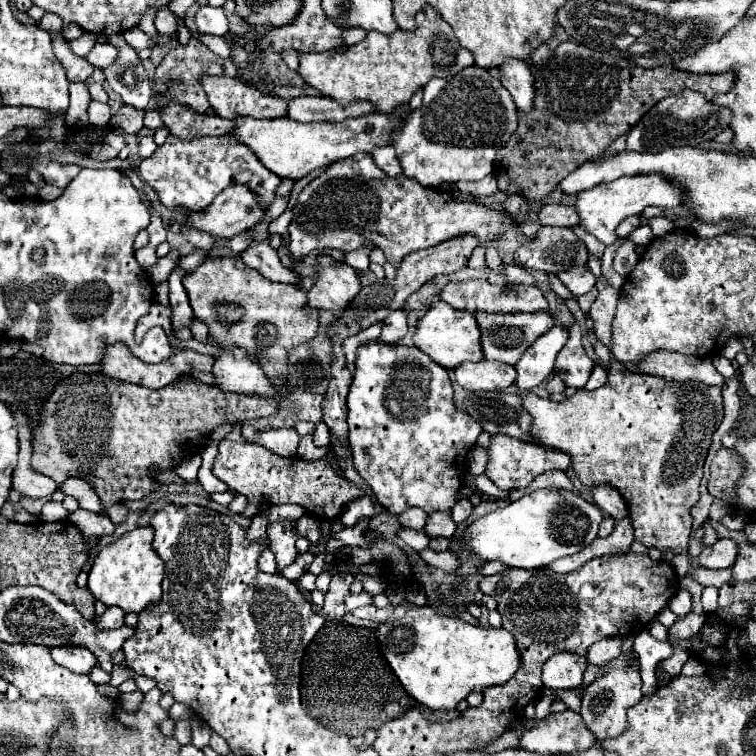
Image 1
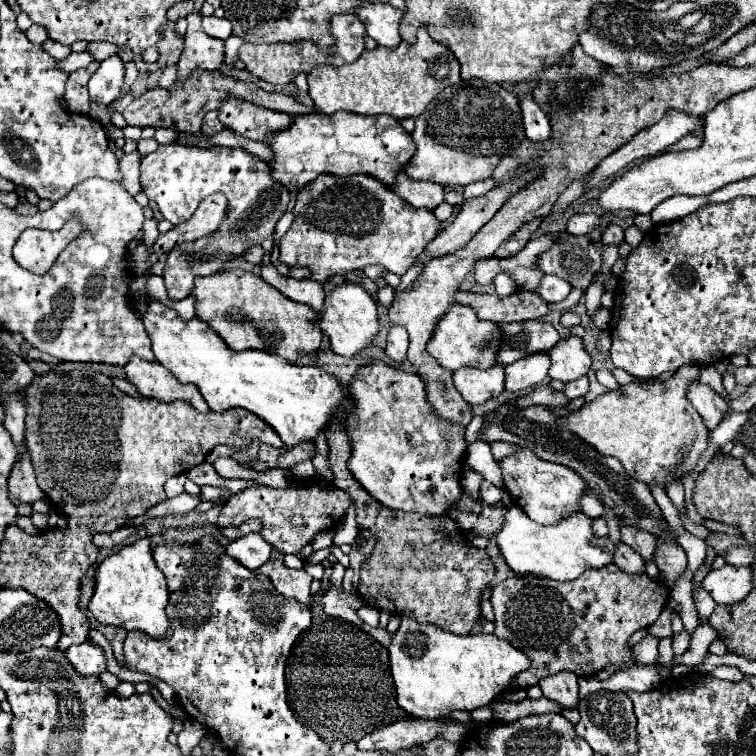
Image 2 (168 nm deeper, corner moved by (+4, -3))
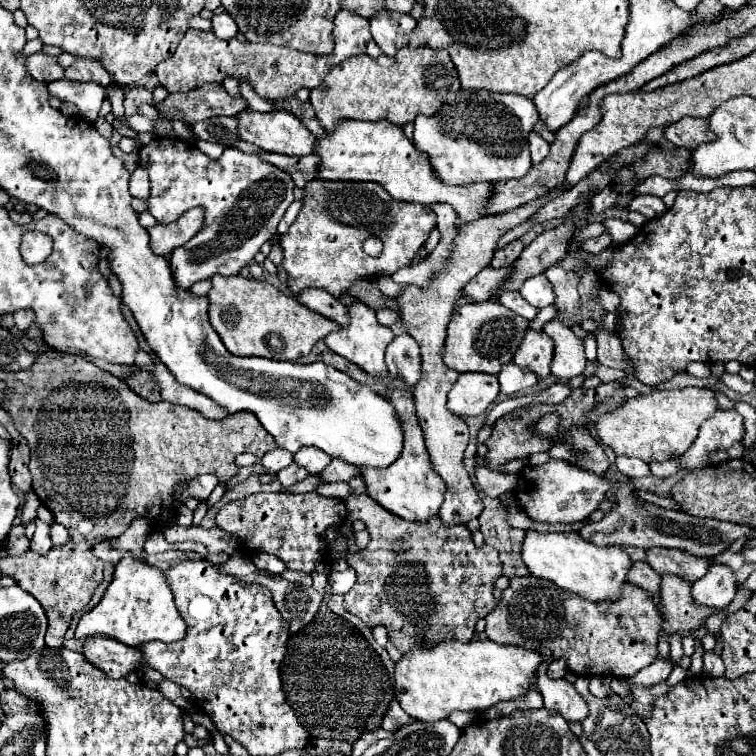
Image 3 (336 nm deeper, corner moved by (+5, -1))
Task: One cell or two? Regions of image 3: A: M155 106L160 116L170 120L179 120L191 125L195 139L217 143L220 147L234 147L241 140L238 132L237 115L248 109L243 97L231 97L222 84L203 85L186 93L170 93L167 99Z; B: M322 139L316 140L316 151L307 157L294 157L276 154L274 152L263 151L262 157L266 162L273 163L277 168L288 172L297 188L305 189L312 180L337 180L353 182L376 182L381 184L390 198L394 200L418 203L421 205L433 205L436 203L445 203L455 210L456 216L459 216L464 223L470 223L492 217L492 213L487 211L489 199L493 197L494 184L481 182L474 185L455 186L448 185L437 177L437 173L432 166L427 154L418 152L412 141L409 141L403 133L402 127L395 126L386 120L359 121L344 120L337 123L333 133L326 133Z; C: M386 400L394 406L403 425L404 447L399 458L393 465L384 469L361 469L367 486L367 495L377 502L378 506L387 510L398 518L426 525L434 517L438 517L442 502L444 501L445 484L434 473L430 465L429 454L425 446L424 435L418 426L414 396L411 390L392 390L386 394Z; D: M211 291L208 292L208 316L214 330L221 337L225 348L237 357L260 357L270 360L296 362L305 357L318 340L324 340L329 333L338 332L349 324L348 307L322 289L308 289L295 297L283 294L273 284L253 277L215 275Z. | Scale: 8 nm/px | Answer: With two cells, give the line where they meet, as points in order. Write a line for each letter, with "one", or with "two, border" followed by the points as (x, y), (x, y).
A: two, border (235, 116), (220, 115), (209, 117), (191, 125)
B: two, border (314, 152), (320, 160), (316, 178)
C: one
D: two, border (295, 296), (299, 302), (332, 319), (339, 327)

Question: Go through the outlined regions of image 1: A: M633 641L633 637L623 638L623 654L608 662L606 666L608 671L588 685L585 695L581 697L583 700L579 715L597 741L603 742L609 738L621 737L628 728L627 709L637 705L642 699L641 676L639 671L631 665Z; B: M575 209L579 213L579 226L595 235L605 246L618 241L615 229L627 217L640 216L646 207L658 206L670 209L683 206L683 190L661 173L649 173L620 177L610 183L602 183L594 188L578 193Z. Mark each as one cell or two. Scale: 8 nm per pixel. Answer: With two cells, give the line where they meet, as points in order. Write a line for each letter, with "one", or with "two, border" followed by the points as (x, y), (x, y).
A: one
B: one

